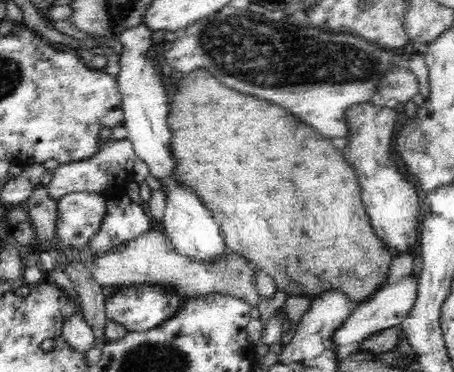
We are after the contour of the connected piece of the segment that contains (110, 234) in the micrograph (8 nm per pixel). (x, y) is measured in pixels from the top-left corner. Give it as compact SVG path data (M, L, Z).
M126 194L122 198L110 198L106 202L106 216L100 230L92 236L88 246L90 252L103 252L106 249L134 240L136 236L150 229L150 218L144 203L137 204Z

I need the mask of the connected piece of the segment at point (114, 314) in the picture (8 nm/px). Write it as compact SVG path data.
M134 284L117 288L105 303L107 320L120 324L127 332L146 332L158 328L161 323L173 319L186 302L183 294L177 294L172 285Z

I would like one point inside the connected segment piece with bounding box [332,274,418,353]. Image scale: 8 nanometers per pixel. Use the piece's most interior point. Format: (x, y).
(391, 305)

